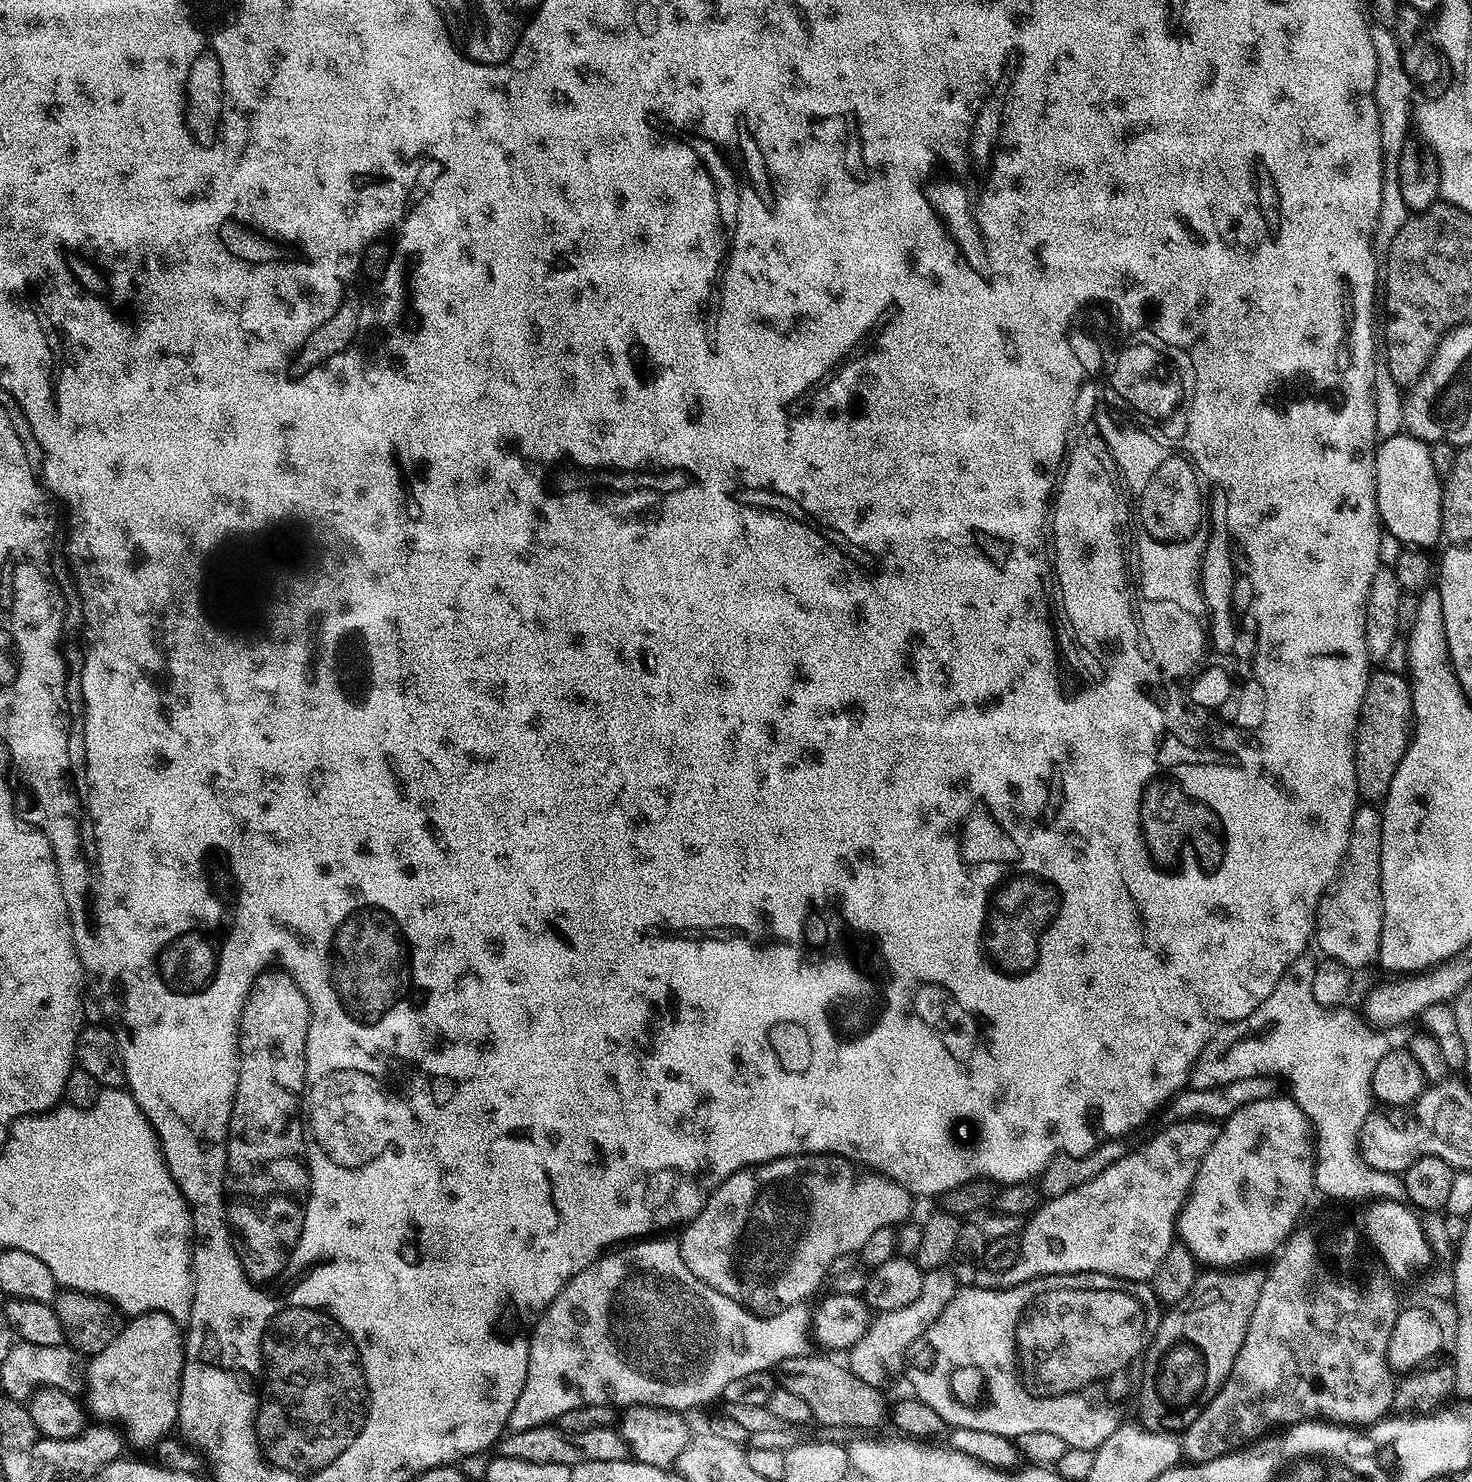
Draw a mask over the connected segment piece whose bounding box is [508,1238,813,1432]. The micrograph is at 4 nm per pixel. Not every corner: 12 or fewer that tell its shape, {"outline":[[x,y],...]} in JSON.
{"outline":[[675,1239],[605,1251],[548,1304],[513,1432],[700,1408],[809,1355]]}

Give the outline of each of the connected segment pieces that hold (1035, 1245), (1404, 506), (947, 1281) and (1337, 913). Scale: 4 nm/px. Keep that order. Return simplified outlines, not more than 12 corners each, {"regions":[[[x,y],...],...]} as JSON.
{"regions":[[[1180,1120],[1045,1199],[991,1287],[1151,1281],[1218,1131]],[[1417,436],[1380,440],[1381,525],[1442,522],[1442,477]],[[948,1266],[927,1269],[902,1310],[881,1312],[847,1353],[880,1390],[956,1296]],[[1364,802],[1316,908],[1315,947],[1349,970],[1380,955],[1381,809]]]}

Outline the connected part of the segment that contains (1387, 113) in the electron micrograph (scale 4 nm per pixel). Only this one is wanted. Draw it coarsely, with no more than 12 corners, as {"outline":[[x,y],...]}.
{"outline":[[1372,28],[1372,91],[1384,155],[1378,236],[1402,230],[1410,209],[1398,158],[1414,120],[1412,85],[1396,33]]}

